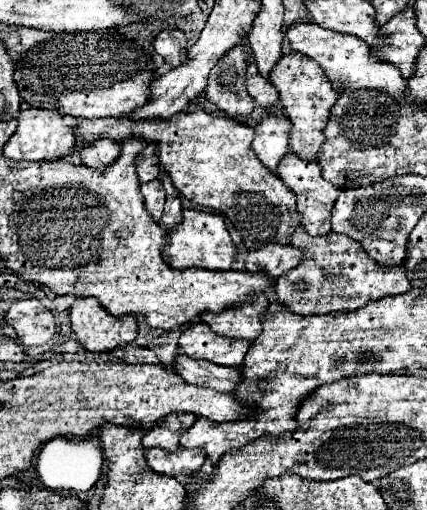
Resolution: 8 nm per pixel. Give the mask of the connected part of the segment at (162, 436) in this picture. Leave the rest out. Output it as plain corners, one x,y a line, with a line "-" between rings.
169,413
161,423
157,423
153,429
149,429
143,437
143,447
161,447
165,451
177,451
179,449
179,437
195,423
193,413

